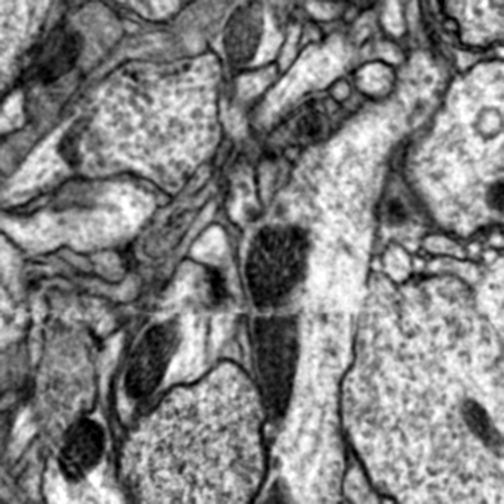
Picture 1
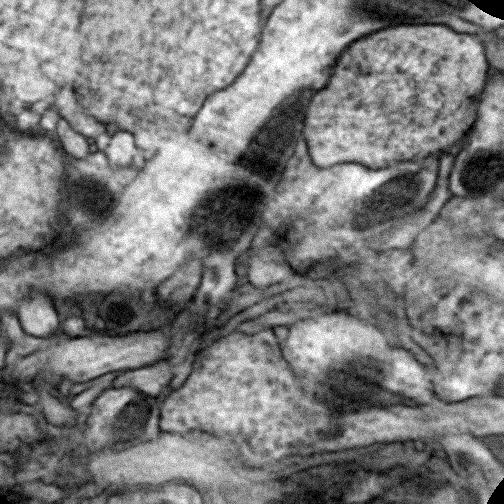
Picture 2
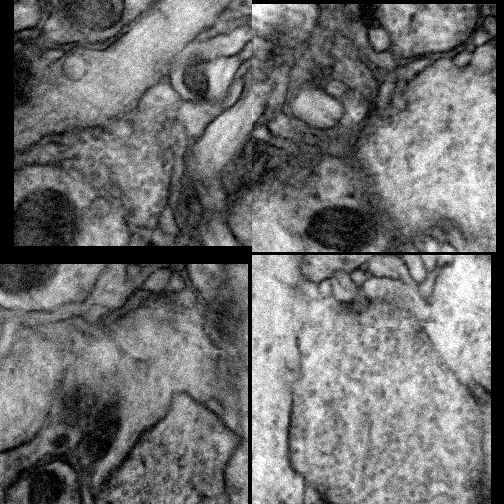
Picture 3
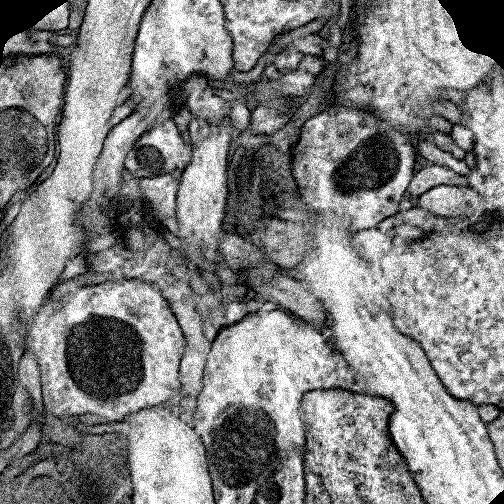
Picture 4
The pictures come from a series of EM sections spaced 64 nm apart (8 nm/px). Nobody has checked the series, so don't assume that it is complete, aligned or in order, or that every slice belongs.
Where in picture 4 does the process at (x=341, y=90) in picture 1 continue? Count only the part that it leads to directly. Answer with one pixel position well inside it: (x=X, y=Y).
(x=265, y=119)

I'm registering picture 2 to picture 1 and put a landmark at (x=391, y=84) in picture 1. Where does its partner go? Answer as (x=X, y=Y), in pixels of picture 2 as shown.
(x=28, y=305)

